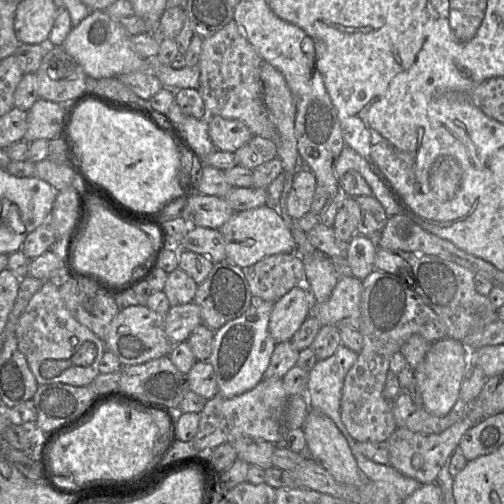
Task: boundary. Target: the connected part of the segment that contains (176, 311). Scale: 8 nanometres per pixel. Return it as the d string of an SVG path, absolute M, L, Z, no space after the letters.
M193 301L171 307L165 316L165 331L173 345L187 341L192 331L200 324L200 309Z

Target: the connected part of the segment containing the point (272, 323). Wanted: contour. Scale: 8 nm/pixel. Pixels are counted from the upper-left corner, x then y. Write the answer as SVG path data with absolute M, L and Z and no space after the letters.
M298 285L293 287L274 303L268 324L271 337L277 344L290 341L310 314L309 293Z

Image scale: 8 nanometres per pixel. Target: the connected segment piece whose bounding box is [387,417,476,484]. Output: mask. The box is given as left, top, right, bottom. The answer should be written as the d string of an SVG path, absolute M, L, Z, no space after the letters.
M465 417L438 434L421 434L406 428L397 428L387 440L389 465L404 476L413 478L421 484L436 482L437 476L448 458L458 449L462 437L476 424Z

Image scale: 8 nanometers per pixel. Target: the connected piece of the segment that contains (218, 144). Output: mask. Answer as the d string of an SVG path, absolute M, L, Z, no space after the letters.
M209 116L207 121L208 134L216 150L234 153L254 137L251 130L239 120Z

